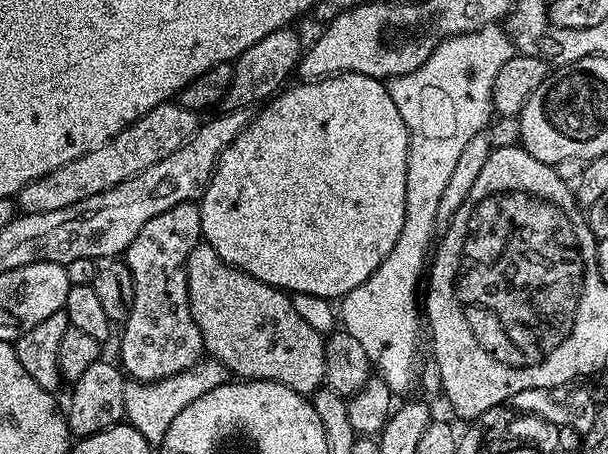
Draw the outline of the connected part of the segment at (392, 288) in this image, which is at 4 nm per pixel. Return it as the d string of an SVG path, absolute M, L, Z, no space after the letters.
M494 24L470 34L460 34L447 39L435 48L435 52L431 52L429 59L418 70L388 79L391 100L395 100L395 108L399 108L399 116L403 116L403 124L409 129L403 232L399 232L395 248L387 252L383 264L379 264L379 268L371 272L369 279L359 284L359 288L351 288L351 292L347 292L345 297L340 299L339 322L347 333L355 336L355 340L359 340L359 345L367 352L376 377L382 378L394 395L401 396L401 393L417 378L417 341L420 340L421 334L423 338L423 322L419 315L419 287L422 285L427 259L430 257L431 247L439 230L437 225L439 200L443 200L447 180L451 180L451 172L455 172L455 164L463 153L463 148L471 141L471 136L482 133L490 125L495 114L493 109L495 76L499 76L499 68L503 68L503 64L507 64L507 60L511 60L514 53L515 47L512 41L503 36L500 25Z

